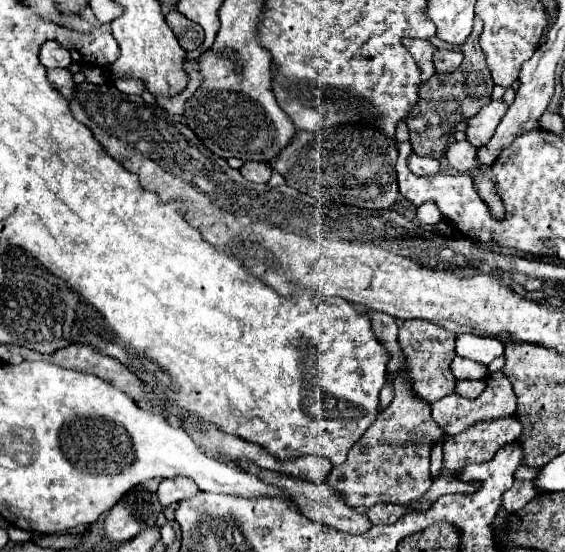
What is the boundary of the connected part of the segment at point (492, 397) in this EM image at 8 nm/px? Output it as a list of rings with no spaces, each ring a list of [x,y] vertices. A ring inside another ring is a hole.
[[[496,371],[496,373],[488,375],[486,383],[488,383],[488,387],[476,399],[464,399],[460,395],[452,393],[452,395],[442,397],[442,399],[438,399],[438,401],[432,403],[432,417],[446,431],[446,435],[454,437],[454,435],[466,431],[468,427],[472,427],[472,425],[476,425],[480,421],[506,419],[506,417],[512,417],[516,413],[516,395],[512,391],[512,385],[510,385],[508,377],[502,371]]]

